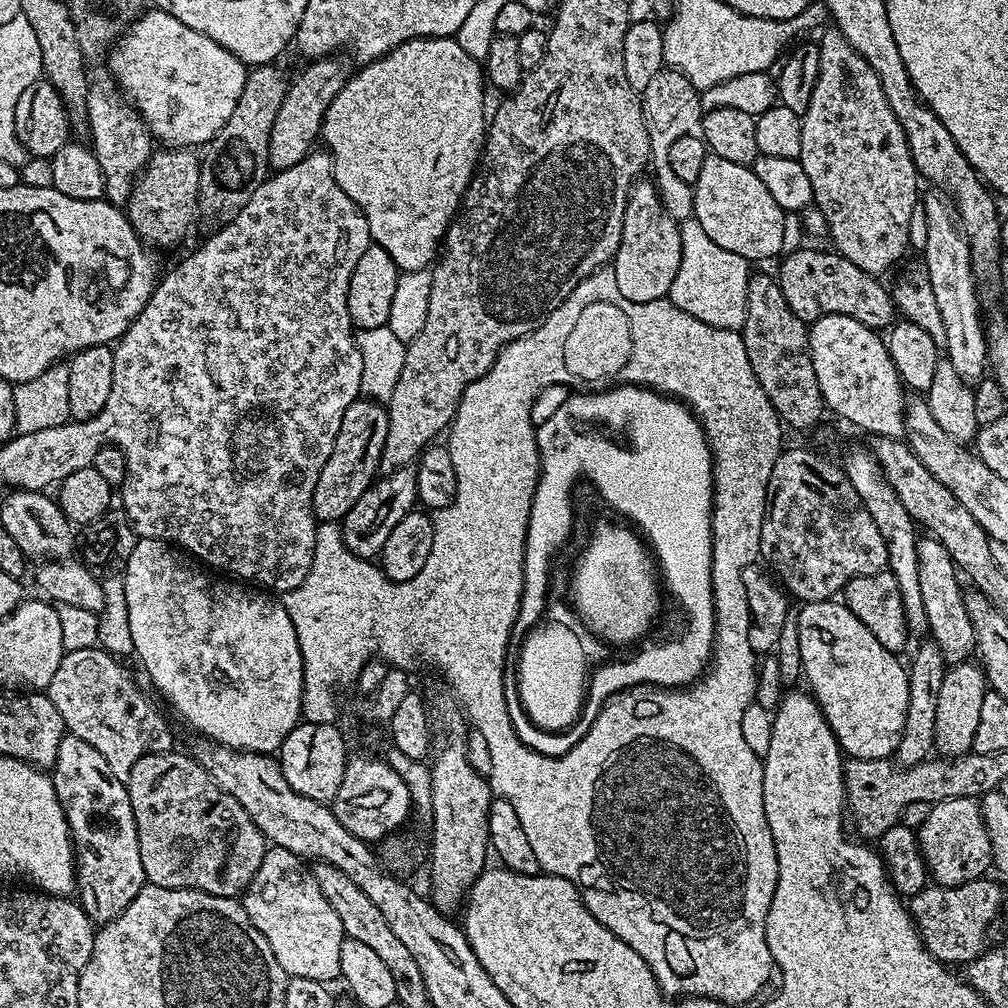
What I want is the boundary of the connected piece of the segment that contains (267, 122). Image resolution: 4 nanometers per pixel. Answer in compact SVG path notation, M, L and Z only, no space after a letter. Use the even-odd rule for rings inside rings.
M275 63L258 64L249 71L246 86L242 86L242 94L234 106L234 114L226 118L226 126L218 130L213 140L209 140L202 152L200 160L200 207L199 215L204 216L212 226L223 226L232 221L250 202L254 190L262 186L262 182L270 175L268 151L270 150L270 129L274 126L274 117L278 114L282 102L288 93L289 77L284 77L284 72Z

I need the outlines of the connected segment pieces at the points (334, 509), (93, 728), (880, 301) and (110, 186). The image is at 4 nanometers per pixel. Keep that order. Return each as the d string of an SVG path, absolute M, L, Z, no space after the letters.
M357 398L343 412L342 423L335 435L334 447L322 466L312 495L312 513L321 523L337 523L353 509L379 469L382 446L389 430L387 409L379 402Z
M100 646L65 651L46 694L58 706L65 729L82 738L82 742L90 742L106 758L110 770L114 770L114 778L127 781L140 758L151 752L171 752L174 744L163 714L144 697L142 689L136 688L135 678L120 664L123 663L116 656Z
M800 246L787 254L780 264L778 283L786 306L800 320L811 322L823 316L849 316L873 330L887 329L893 323L894 307L889 289L839 252L819 252L816 248Z
M107 67L92 68L88 82L88 132L90 147L102 166L104 199L109 204L127 205L136 177L148 165L154 151L154 137L139 112L122 95Z

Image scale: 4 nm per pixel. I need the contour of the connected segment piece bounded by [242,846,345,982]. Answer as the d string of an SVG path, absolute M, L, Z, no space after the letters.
M269 847L262 858L262 866L258 866L258 874L250 882L250 886L242 893L242 903L250 922L258 926L262 938L275 945L283 938L284 932L292 928L292 960L281 959L282 970L289 977L310 978L321 982L332 982L340 976L339 955L345 939L342 922L338 922L338 914L334 914L330 902L318 890L318 882L312 877L309 865L301 857L285 848Z

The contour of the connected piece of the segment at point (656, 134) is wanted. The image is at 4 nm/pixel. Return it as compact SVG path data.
M663 68L658 74L654 74L648 86L641 89L640 97L643 122L646 123L649 159L654 172L652 180L656 186L659 200L668 216L677 222L689 220L695 215L693 185L683 182L682 178L671 169L669 152L678 138L691 135L699 127L699 123L703 119L700 92L680 71Z

